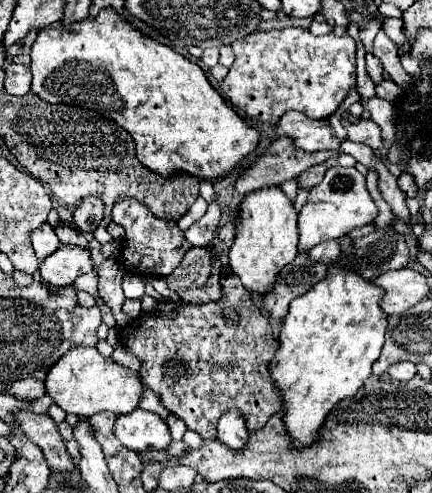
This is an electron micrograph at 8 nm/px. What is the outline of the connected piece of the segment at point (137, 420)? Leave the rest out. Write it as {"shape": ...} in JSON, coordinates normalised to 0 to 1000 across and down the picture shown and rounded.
{"shape":[[[329,830],[278,842],[264,862],[264,882],[301,915],[329,919],[347,911],[384,911],[398,895],[394,870],[375,846]]]}

